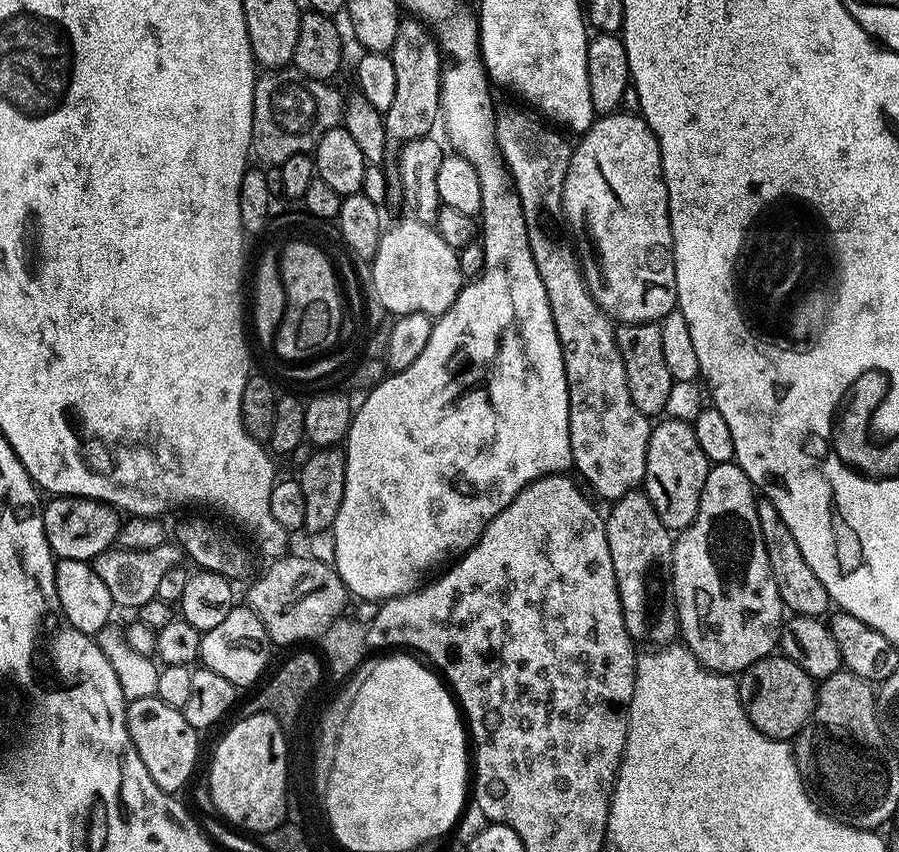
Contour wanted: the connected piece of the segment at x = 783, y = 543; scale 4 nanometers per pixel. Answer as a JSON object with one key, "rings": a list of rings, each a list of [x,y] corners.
{"rings":[[[763,498],[756,501],[756,513],[758,526],[762,530],[762,542],[766,546],[768,565],[774,574],[774,586],[778,586],[778,594],[785,609],[798,616],[823,617],[825,615],[823,612],[830,608],[828,591],[826,586],[822,586],[818,574],[810,570],[806,558],[802,558],[802,549],[798,546],[798,542],[794,542],[794,534],[790,534],[786,522],[782,522],[782,514],[778,514],[775,506]]]}

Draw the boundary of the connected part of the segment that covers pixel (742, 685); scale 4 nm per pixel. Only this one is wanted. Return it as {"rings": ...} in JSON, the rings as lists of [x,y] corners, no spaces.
{"rings":[[[783,654],[764,656],[738,676],[740,705],[750,722],[772,740],[791,741],[804,728],[816,705],[816,689],[811,676]]]}

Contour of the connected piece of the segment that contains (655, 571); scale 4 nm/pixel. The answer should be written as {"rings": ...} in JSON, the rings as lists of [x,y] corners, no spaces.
{"rings":[[[631,490],[625,493],[611,508],[612,513],[607,513],[604,529],[610,546],[610,558],[614,562],[614,578],[626,630],[632,635],[633,641],[649,640],[652,646],[667,645],[678,636],[675,619],[652,619],[659,614],[664,599],[670,596],[666,585],[670,580],[668,559],[672,555],[673,533],[662,526],[650,498],[643,491]]]}

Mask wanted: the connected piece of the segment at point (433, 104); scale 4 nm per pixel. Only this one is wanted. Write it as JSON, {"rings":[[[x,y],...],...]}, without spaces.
{"rings":[[[404,18],[398,26],[398,38],[390,55],[394,66],[394,102],[390,102],[390,110],[384,113],[384,125],[388,147],[395,150],[408,145],[411,140],[425,139],[431,133],[440,112],[442,50],[423,23]]]}

